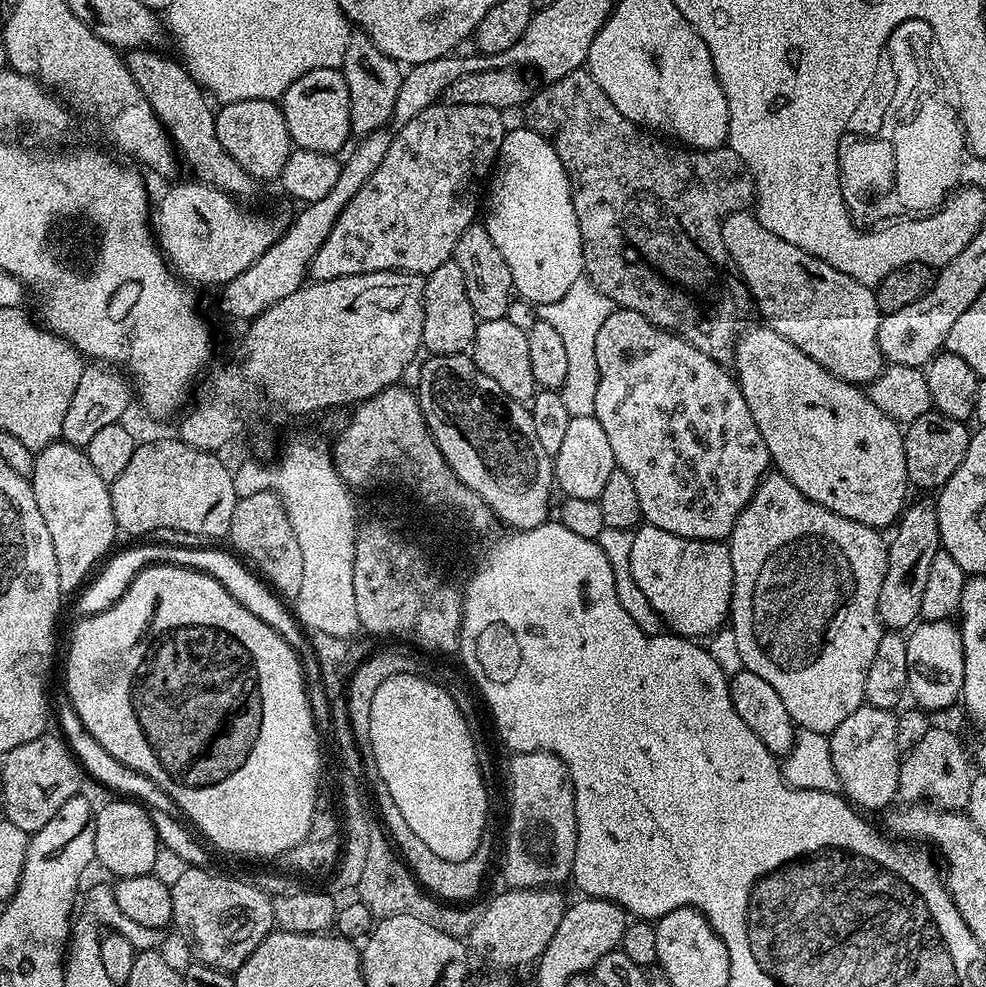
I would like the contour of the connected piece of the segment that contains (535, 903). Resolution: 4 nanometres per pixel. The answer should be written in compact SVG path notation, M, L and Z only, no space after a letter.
M555 887L508 888L503 890L488 905L483 905L478 926L470 937L470 948L484 960L493 964L493 969L520 968L539 961L541 954L550 946L558 922L562 922L566 899Z

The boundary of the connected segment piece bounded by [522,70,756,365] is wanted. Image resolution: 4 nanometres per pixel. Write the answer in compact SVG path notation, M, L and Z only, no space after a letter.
M587 70L571 72L562 78L545 83L543 87L541 92L533 91L528 97L527 104L523 105L523 123L538 134L542 134L542 138L546 138L550 146L554 146L566 170L568 181L572 184L574 214L578 218L578 230L584 243L584 271L587 279L591 280L592 285L599 292L606 294L606 298L610 298L613 305L629 308L642 314L642 318L654 322L667 332L673 332L675 336L680 336L686 342L690 342L690 346L702 350L702 354L714 358L719 364L727 365L736 355L736 338L742 328L740 319L754 308L752 295L748 293L748 288L741 280L739 272L732 267L732 260L728 257L728 251L722 242L722 226L720 225L732 212L742 212L753 207L756 184L752 180L752 172L746 166L746 162L742 162L742 158L738 158L736 151L727 146L703 150L676 146L676 149L671 152L662 141L655 140L655 138L660 138L641 130L633 120L623 116L618 106L614 106L614 102L606 98L606 90L602 90L602 86L594 82L594 78Z

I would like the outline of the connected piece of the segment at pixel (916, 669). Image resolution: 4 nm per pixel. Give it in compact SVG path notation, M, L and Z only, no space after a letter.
M924 620L911 629L907 641L908 692L916 699L913 701L925 710L957 703L964 690L964 647L959 627L952 620Z

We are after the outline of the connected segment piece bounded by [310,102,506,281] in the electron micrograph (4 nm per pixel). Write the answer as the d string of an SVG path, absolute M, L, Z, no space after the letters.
M437 102L431 104L426 110L422 110L422 114L410 118L410 122L406 122L406 126L396 128L390 142L390 150L386 150L386 158L382 158L382 163L378 165L378 170L374 170L374 174L370 174L370 178L364 183L362 190L358 190L358 194L354 194L354 198L350 198L350 202L346 202L346 208L342 210L342 214L338 214L330 234L322 242L318 254L312 259L311 279L313 281L333 280L343 276L370 274L371 272L414 272L418 276L427 277L428 273L438 270L438 266L442 266L442 262L453 259L458 246L458 238L462 238L462 233L472 224L477 223L478 212L476 216L476 207L479 204L481 207L482 204L480 183L484 179L484 183L489 179L496 163L496 157L500 154L502 138L506 131L504 116L505 113L494 106L470 106L469 104Z

